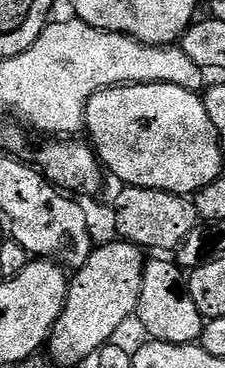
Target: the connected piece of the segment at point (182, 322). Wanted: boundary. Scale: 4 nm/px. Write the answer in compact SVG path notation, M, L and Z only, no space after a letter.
M151 257L143 264L141 297L137 320L148 331L152 340L160 343L198 344L203 337L203 314L191 296L191 288L185 278L184 268L167 257Z

